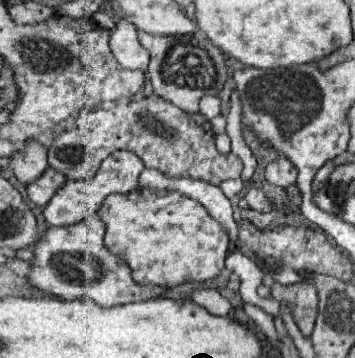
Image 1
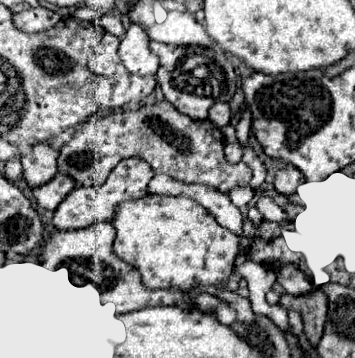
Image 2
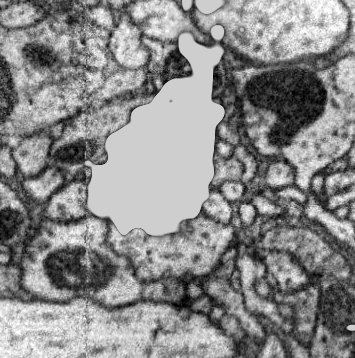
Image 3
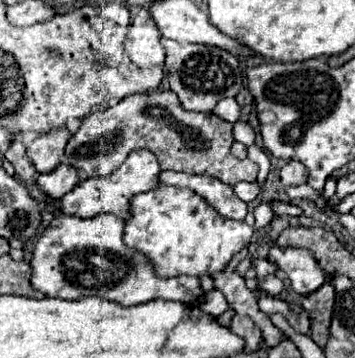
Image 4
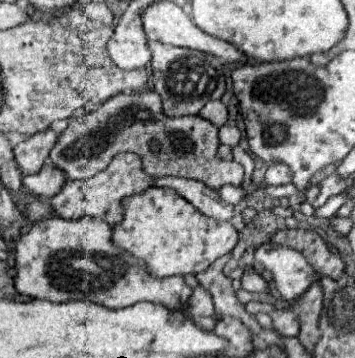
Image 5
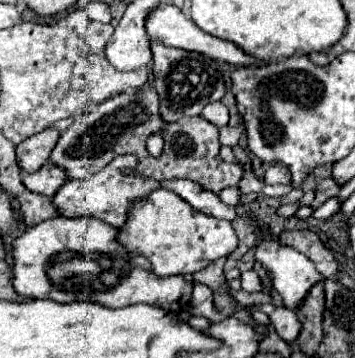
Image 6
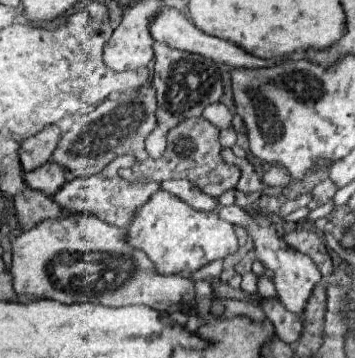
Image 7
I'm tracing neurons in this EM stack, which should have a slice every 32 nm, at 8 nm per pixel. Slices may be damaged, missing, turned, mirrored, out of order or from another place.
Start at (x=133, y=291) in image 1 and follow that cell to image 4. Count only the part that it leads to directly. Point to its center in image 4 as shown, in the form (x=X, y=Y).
(x=77, y=258)

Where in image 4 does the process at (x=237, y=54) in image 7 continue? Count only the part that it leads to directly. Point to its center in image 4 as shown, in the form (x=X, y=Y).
(x=177, y=17)

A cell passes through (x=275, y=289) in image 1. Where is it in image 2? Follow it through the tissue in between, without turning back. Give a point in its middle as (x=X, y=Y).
(x=312, y=306)

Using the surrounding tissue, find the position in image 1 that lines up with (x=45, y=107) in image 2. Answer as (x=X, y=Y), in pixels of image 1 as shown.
(x=36, y=101)

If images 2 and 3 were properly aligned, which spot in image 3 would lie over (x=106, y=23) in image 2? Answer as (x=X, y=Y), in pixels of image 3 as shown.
(x=96, y=17)

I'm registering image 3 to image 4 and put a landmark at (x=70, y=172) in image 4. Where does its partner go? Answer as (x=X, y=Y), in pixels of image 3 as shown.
(x=55, y=174)

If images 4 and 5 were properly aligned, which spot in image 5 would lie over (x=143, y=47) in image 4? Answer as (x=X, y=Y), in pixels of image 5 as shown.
(x=127, y=49)

